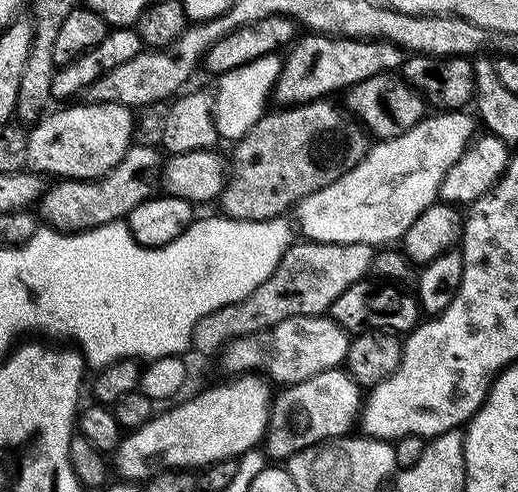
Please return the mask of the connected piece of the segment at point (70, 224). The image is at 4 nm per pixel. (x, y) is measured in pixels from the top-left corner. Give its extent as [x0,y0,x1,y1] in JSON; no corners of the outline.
[39,145,163,232]

